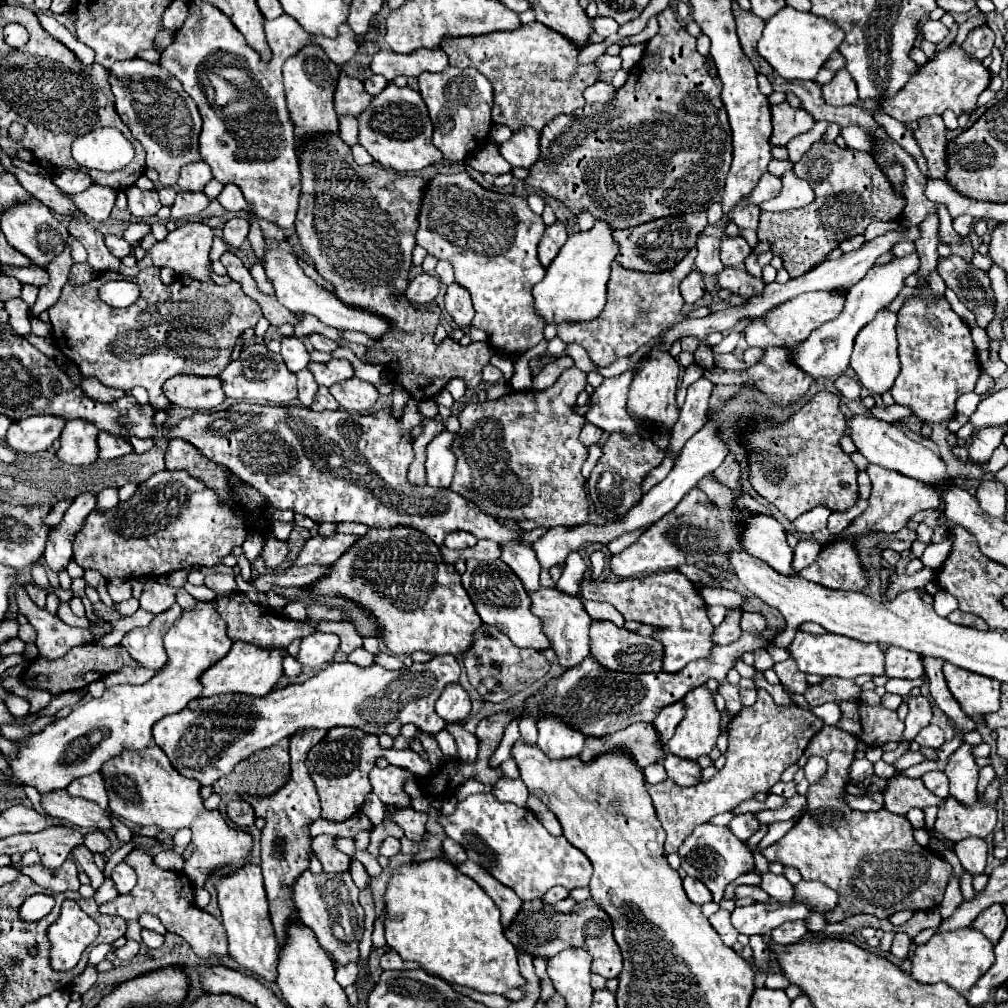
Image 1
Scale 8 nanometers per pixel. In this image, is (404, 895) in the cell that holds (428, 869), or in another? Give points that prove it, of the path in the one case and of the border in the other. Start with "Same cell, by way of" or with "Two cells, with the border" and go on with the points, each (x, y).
Same cell, by way of (407, 890)

